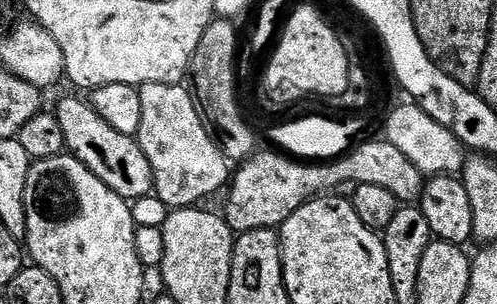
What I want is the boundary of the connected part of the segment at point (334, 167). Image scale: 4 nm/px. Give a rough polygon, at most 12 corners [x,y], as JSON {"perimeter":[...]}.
{"perimeter":[[367,140],[338,160],[309,164],[321,186],[306,204],[350,186],[375,185],[400,203],[420,201],[415,165],[386,140]]}

